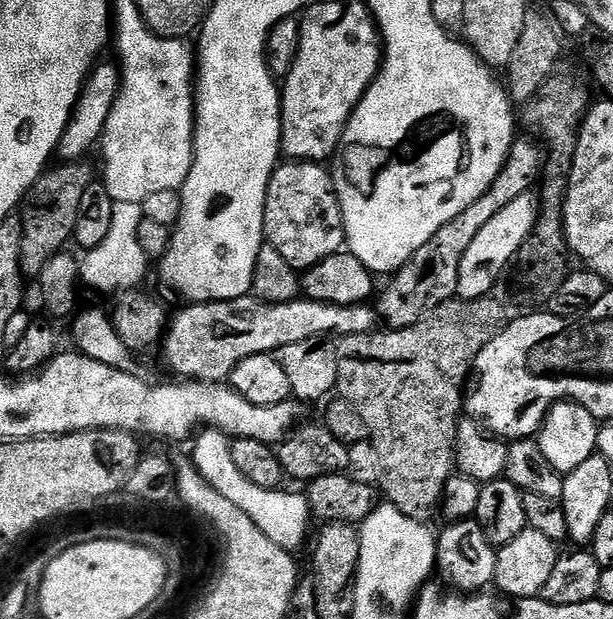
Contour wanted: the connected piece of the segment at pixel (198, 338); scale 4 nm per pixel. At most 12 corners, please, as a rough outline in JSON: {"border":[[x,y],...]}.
{"border":[[187,303],[160,341],[175,377],[222,382],[244,358],[368,334],[369,303]]}

